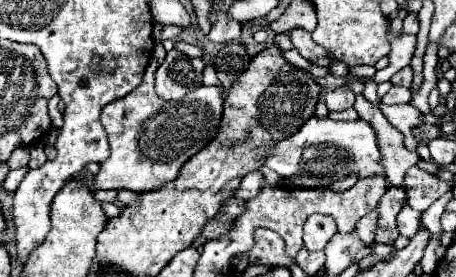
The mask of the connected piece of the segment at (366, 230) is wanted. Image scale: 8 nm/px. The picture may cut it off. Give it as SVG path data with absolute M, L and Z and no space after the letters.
M373 209L371 213L367 213L363 219L359 219L357 223L357 233L363 239L363 243L371 245L373 237L375 237L375 229L377 229L377 209Z

